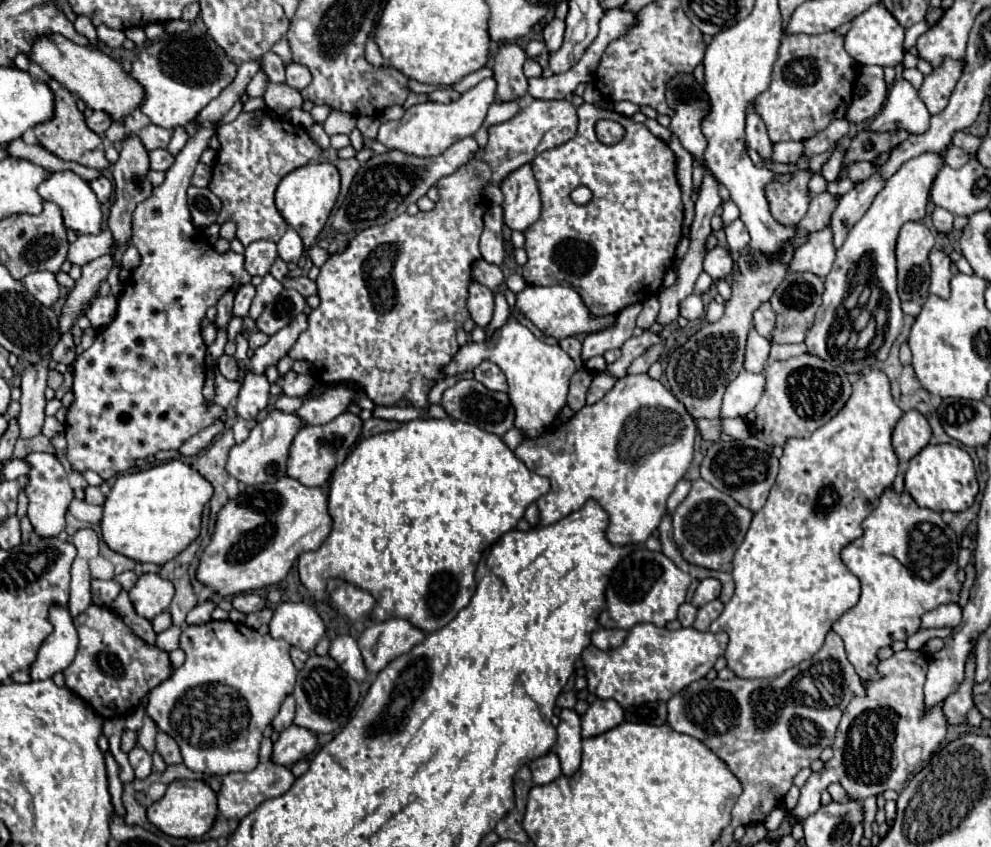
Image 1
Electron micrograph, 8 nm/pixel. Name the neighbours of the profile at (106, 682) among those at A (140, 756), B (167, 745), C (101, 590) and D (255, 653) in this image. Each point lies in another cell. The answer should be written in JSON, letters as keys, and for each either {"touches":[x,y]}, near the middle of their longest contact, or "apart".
{"A":"apart","B":"apart","C":{"touches":[100,606]},"D":{"touches":[161,681]}}

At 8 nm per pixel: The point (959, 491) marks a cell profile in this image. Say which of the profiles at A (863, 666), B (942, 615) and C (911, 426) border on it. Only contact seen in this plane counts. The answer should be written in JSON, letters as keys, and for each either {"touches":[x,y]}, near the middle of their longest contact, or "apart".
{"A":{"touches":[919,505]},"B":"apart","C":{"touches":[916,454]}}

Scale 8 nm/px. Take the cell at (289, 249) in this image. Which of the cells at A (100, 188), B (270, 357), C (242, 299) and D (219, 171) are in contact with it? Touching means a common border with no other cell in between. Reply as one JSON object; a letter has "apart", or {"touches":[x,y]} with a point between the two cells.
{"A":"apart","B":"apart","C":"apart","D":{"touches":[281,235]}}

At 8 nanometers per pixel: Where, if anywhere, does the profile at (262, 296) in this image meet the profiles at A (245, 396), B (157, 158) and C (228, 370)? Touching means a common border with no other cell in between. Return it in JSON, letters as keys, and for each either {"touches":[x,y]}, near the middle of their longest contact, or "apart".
{"A":"apart","B":"apart","C":"apart"}

